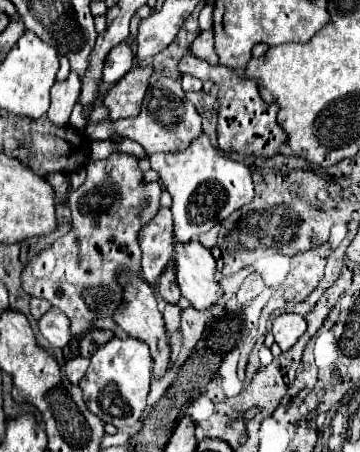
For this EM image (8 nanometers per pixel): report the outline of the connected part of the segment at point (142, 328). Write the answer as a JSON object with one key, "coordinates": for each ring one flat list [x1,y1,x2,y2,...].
{"coordinates":[[122,274,122,286,124,286,126,306,122,306,122,310,118,310,118,314,114,314,114,320,128,336,150,346,152,360,154,360,152,376,154,376,154,380,162,380,168,370,168,364,170,364,170,344,168,344,162,314,156,308,156,292,150,290,150,286,142,278,130,278,128,274]]}

